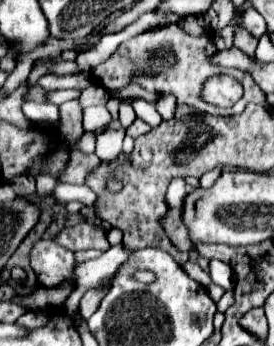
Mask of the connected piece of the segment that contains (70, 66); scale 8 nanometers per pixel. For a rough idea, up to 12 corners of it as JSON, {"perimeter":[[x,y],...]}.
{"perimeter":[[74,61],[40,64],[31,70],[27,88],[37,85],[46,74],[66,75],[78,72]]}

